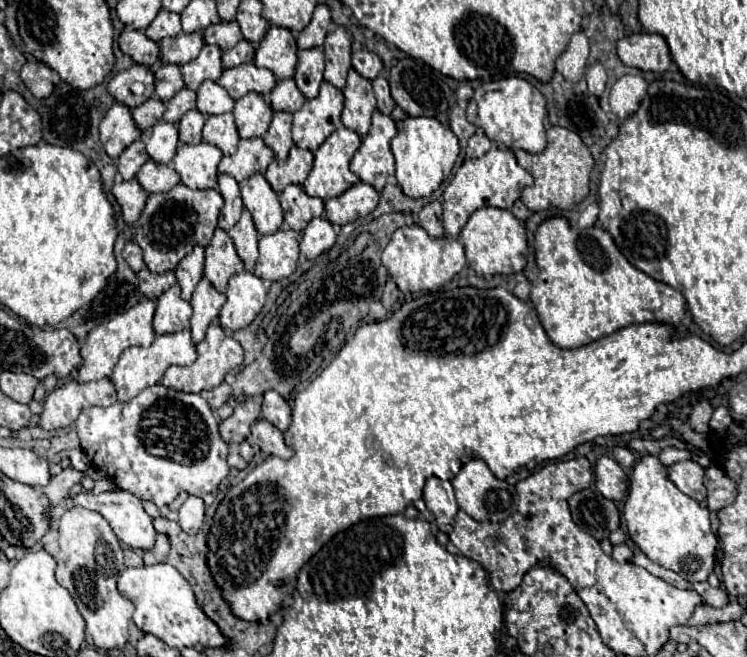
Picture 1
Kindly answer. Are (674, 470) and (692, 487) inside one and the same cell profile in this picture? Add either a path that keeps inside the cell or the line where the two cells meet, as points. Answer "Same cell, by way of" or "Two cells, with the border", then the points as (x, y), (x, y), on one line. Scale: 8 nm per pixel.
Same cell, by way of (690, 481)

